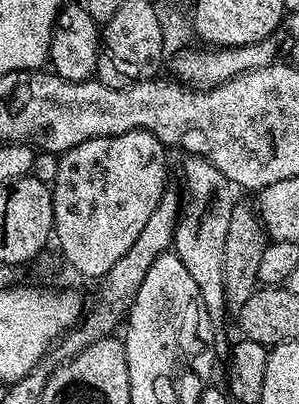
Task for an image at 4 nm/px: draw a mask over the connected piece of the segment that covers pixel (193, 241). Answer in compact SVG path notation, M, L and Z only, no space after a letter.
M186 154L184 158L181 163L181 179L185 182L185 195L183 191L181 214L177 216L177 228L173 231L172 250L179 261L183 261L187 273L191 273L195 286L199 288L199 297L203 297L203 305L214 325L213 342L216 354L225 357L231 350L231 343L230 340L225 340L225 331L221 328L225 323L225 315L227 316L223 289L223 245L227 245L227 225L231 225L231 213L235 205L242 202L243 191L235 185L235 181L223 177L223 173L219 173L219 169L215 169L215 165L211 165L205 156Z

